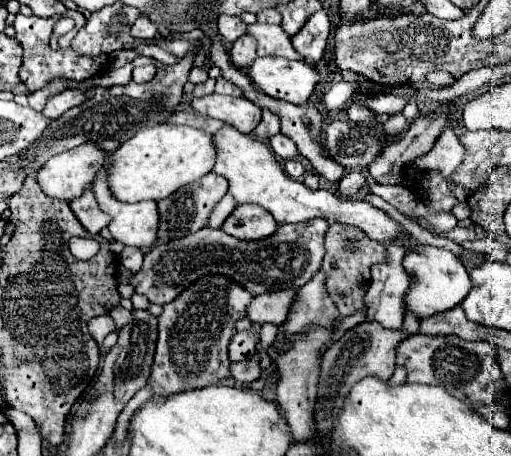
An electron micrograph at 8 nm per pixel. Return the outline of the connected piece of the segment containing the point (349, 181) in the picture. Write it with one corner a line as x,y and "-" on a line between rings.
348,172
342,180
340,180
340,184
338,184
338,192
340,192
340,196
344,196
344,198
352,198
352,196
356,196
358,194
358,190
364,186
364,176
362,176
362,172

